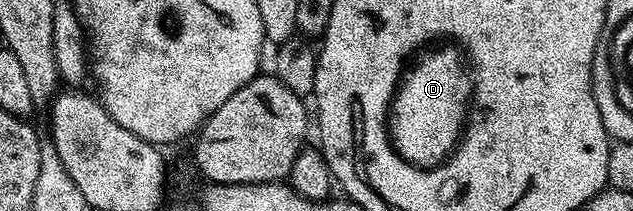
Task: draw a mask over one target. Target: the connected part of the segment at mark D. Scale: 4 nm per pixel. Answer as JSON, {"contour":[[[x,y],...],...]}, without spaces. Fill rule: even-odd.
{"contour":[[[428,49],[422,55],[424,58],[411,71],[406,71],[407,79],[405,74],[394,95],[389,110],[389,138],[398,157],[412,166],[438,166],[455,149],[462,135],[468,113],[469,86],[465,81],[464,59],[458,49],[451,49]]]}

